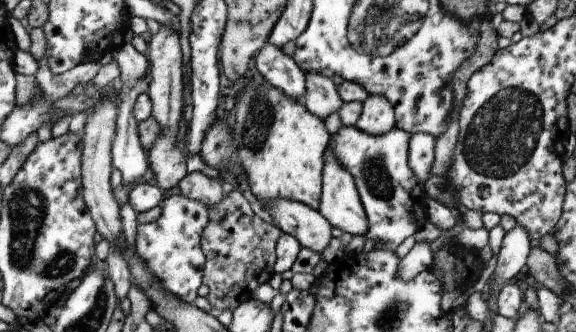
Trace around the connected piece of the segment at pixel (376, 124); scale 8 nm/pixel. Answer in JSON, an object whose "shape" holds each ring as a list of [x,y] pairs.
{"shape":[[[368,94],[363,101],[355,127],[367,135],[383,135],[394,127],[394,111],[385,97]]]}

